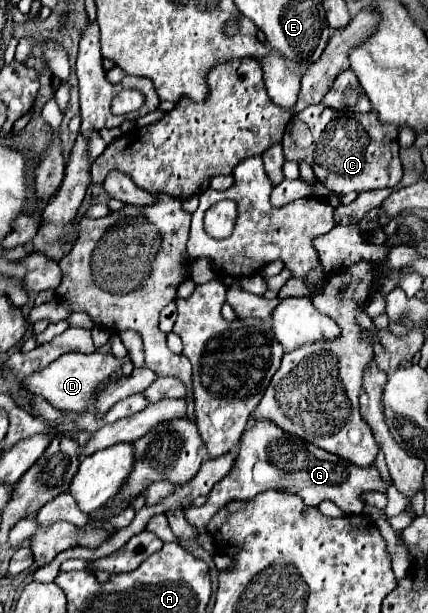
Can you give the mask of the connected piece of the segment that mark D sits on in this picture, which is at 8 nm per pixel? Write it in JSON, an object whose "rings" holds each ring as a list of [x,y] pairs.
{"rings":[[[66,353],[62,355],[58,361],[50,363],[46,369],[42,369],[40,373],[32,375],[30,381],[26,381],[26,389],[30,389],[30,393],[44,397],[46,401],[50,401],[52,407],[68,411],[68,413],[84,413],[90,405],[90,399],[98,393],[98,385],[108,383],[112,373],[118,373],[122,369],[122,365],[128,361],[128,357],[118,359],[112,353],[92,353],[92,355],[82,355],[82,353]]]}

